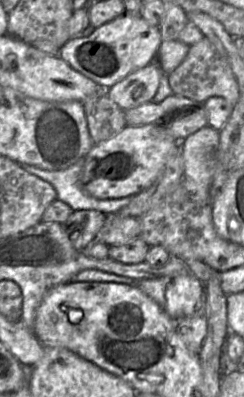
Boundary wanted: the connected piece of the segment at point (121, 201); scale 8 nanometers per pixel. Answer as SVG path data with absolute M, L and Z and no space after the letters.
M85 158L79 159L70 167L61 171L44 170L32 165L21 165L22 168L44 181L50 183L56 193L57 200L68 204L73 211L98 210L104 214L117 213L129 204L134 196L116 199L96 199L87 194L81 187L79 175L84 167Z

